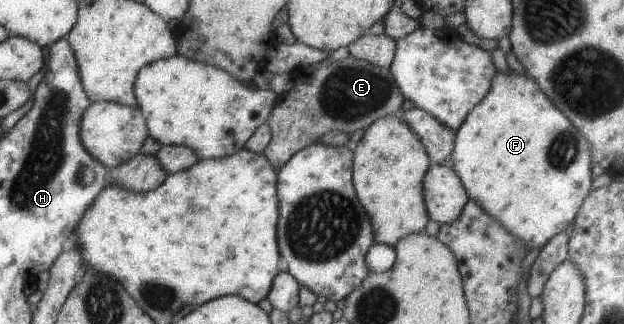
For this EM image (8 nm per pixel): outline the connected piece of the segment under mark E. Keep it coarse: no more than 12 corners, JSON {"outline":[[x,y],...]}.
{"outline":[[348,55],[293,68],[267,116],[278,171],[325,132],[364,131],[404,97]]}

